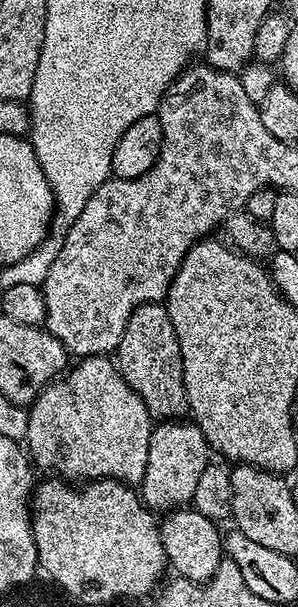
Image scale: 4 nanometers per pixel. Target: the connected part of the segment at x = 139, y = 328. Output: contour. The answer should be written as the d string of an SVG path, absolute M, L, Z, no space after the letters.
M163 302L143 303L130 313L130 321L126 321L126 329L122 333L122 341L116 346L114 362L120 369L120 376L142 397L142 405L152 414L156 421L180 421L189 414L186 397L186 381L182 369L182 353L178 345L178 337L174 333L174 325L170 321L170 313Z

